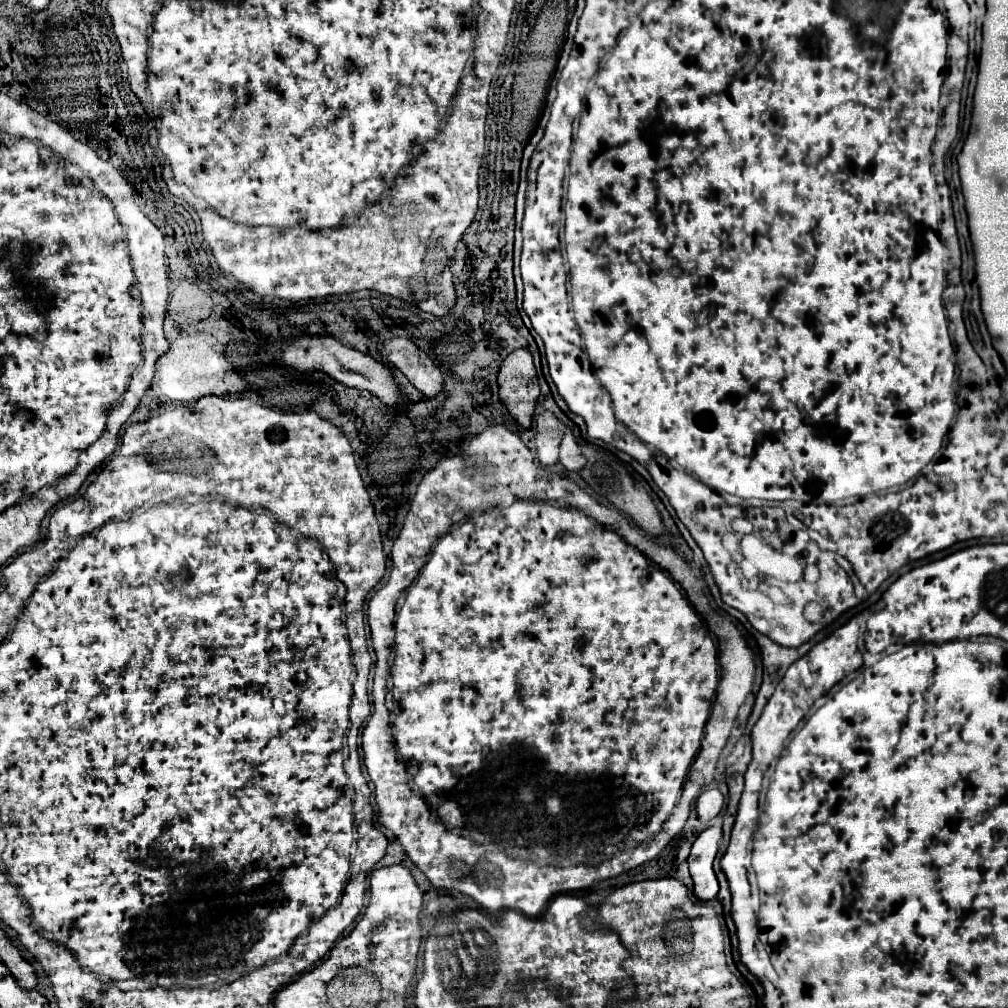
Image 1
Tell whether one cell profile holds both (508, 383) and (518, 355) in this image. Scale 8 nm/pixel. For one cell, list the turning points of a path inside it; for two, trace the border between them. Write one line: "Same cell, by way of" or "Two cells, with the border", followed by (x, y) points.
Same cell, by way of (510, 369)

